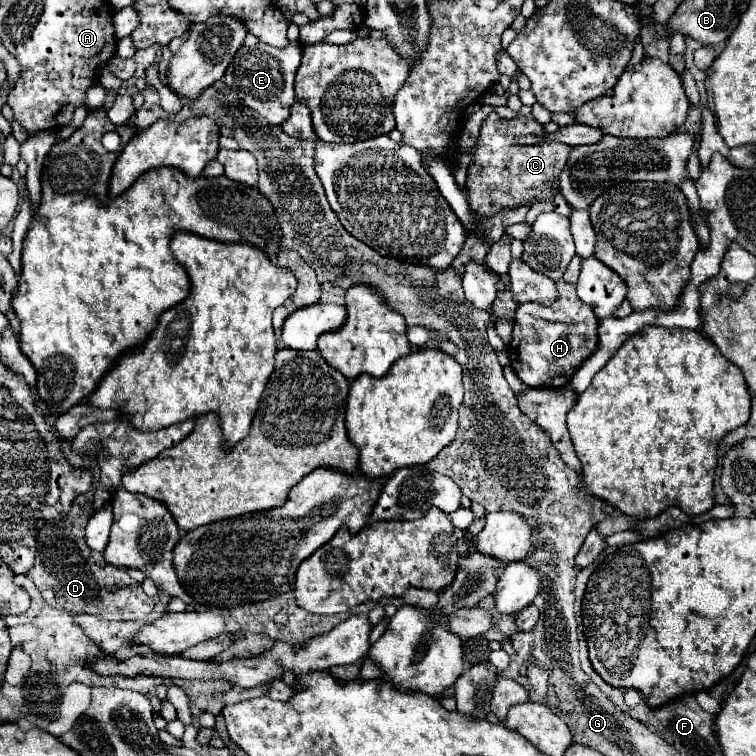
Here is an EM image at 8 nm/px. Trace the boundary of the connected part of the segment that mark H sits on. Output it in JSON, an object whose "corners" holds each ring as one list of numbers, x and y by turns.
{"corners":[[563,279,556,282,558,299,550,307,538,303,522,303,516,309,514,339,508,345,510,367,528,387,564,387,570,383,574,371,598,347,598,319,592,307,580,303,576,285]]}

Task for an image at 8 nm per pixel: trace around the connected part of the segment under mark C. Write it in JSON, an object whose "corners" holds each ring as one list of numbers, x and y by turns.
{"corners":[[496,113,486,117,466,179,472,211,480,215,492,215,504,207,512,207,512,203,520,203,520,199,538,201,552,195,550,181,564,169,570,147,560,141,538,141,534,145,516,143,518,137,534,135,540,139,544,133,544,125,538,123,532,115,528,115,528,119,500,119]]}

